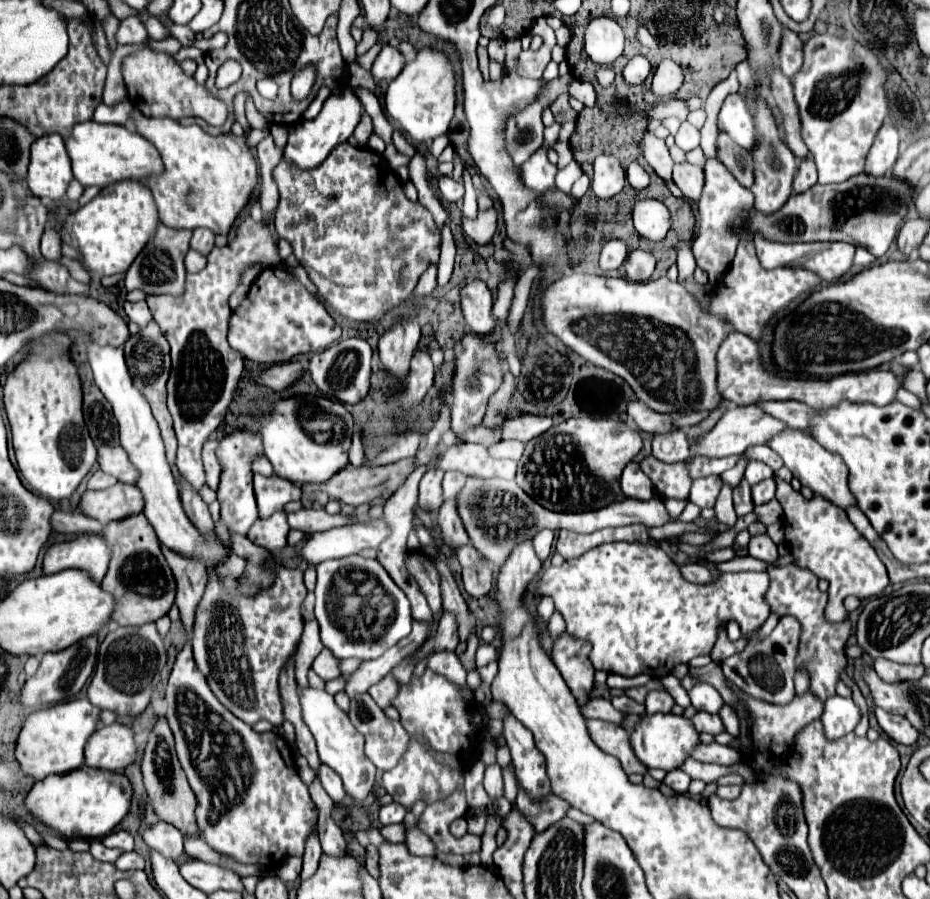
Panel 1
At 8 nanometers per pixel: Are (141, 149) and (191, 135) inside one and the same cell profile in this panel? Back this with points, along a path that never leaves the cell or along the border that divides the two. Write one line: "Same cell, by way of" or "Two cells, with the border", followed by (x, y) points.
Two cells, with the border (131, 123), (141, 136), (144, 136), (157, 148), (164, 164), (164, 172), (161, 175), (152, 175), (146, 181)

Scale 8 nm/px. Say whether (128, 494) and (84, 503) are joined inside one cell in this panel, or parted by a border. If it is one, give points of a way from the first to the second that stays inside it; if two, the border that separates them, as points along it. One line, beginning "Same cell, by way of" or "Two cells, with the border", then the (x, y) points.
Same cell, by way of (126, 503)

